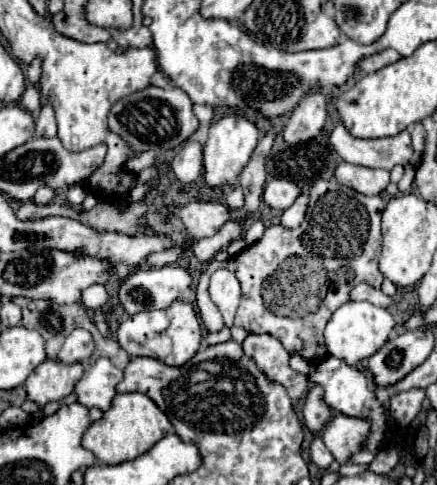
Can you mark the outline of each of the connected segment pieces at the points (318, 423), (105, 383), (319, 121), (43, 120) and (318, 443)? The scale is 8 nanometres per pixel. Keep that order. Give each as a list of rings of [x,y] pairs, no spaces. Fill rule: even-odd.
[[[314,385],[308,395],[306,395],[306,405],[304,405],[304,421],[306,421],[306,427],[316,433],[320,431],[332,417],[332,411],[328,409],[328,405],[324,405],[324,399],[322,399],[322,393],[320,393],[320,387]]]
[[[100,357],[96,363],[88,365],[82,379],[76,381],[74,393],[76,401],[84,407],[98,407],[106,411],[116,395],[116,385],[122,381],[122,371],[116,369],[110,359]]]
[[[320,91],[308,93],[290,113],[284,125],[284,141],[290,145],[316,137],[326,121],[326,97]]]
[[[50,103],[42,105],[40,117],[36,121],[36,137],[56,137],[56,117]]]
[[[316,435],[310,443],[310,459],[320,467],[320,469],[328,469],[328,465],[334,461],[332,453],[326,449],[324,441],[320,435]]]

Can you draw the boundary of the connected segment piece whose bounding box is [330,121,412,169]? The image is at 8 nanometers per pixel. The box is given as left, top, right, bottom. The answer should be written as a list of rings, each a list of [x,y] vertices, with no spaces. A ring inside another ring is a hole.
[[[340,121],[330,133],[330,145],[344,161],[364,167],[392,169],[398,163],[406,165],[412,157],[412,143],[408,131],[400,131],[396,137],[358,139],[350,135]]]

